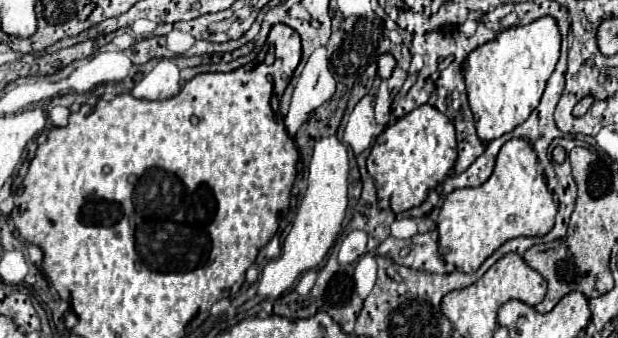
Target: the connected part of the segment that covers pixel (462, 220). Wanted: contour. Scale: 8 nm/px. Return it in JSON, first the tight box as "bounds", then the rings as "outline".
{"bounds":[437,138,557,272],"outline":[[[511,138],[509,142],[501,146],[497,154],[497,162],[495,162],[495,170],[485,184],[477,188],[453,190],[445,198],[439,212],[439,220],[437,220],[439,252],[445,258],[445,262],[455,264],[463,272],[475,272],[483,264],[483,260],[487,260],[503,242],[511,238],[519,238],[519,236],[543,236],[553,228],[555,216],[557,216],[557,202],[553,200],[553,194],[547,188],[547,180],[537,166],[539,166],[537,154],[533,146],[529,144],[529,140]]]}

